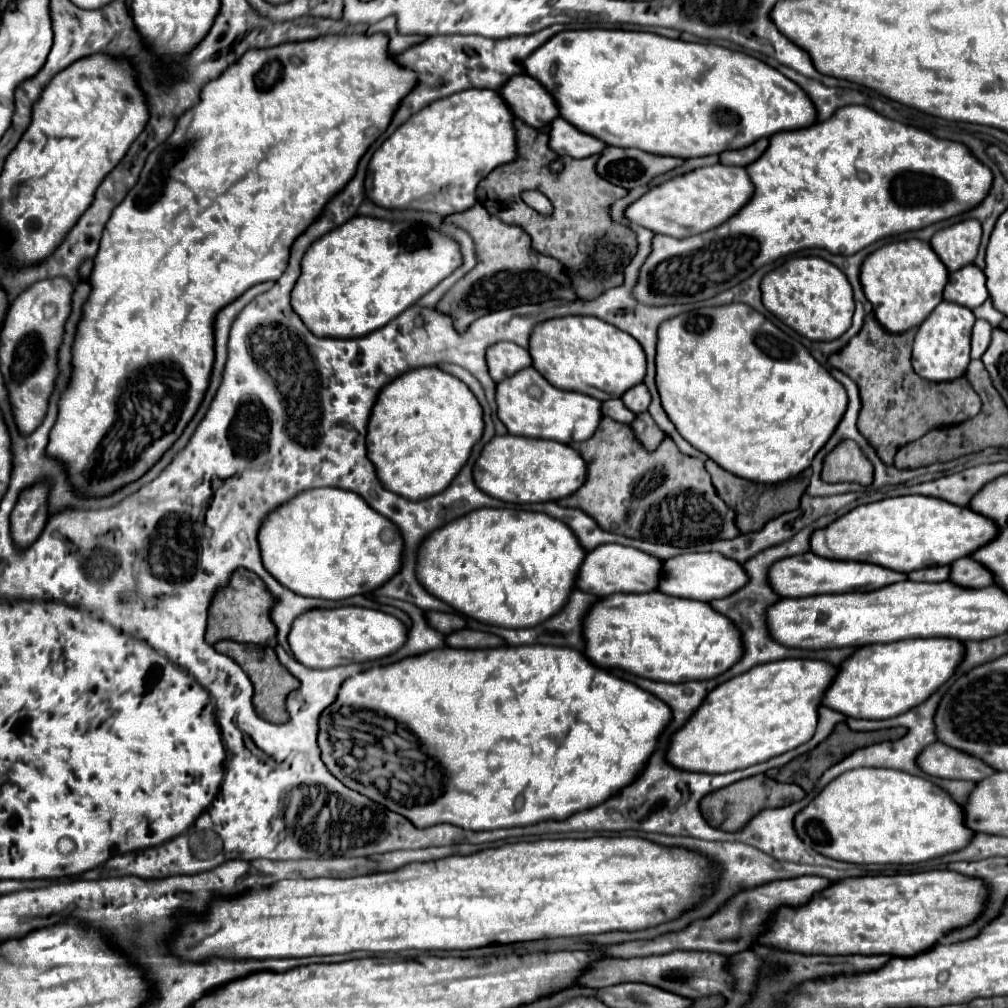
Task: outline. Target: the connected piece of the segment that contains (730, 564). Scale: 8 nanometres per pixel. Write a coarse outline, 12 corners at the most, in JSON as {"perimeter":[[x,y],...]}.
{"perimeter":[[723,554],[665,560],[657,590],[711,602],[747,584]]}

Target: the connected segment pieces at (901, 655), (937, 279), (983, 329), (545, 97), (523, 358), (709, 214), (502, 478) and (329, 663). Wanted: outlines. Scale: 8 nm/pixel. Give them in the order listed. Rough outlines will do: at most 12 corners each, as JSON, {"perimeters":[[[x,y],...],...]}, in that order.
{"perimeters":[[[955,638],[861,646],[823,706],[883,720],[925,702],[963,660]],[[911,238],[861,266],[861,284],[891,334],[919,326],[943,300],[947,268]],[[977,320],[971,358],[981,358],[991,342],[991,324]],[[529,74],[501,92],[515,116],[543,128],[559,116],[555,98]],[[513,342],[487,348],[495,382],[531,366],[525,348]],[[745,168],[655,186],[629,220],[673,238],[727,222],[753,196]],[[493,436],[475,484],[511,504],[571,496],[585,462],[567,444]],[[361,606],[313,608],[289,632],[311,668],[369,662],[407,640],[401,620]]]}

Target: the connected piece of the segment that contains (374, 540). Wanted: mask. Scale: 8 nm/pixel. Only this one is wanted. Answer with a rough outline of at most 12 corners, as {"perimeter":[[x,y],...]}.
{"perimeter":[[341,488],[263,518],[267,572],[299,596],[373,592],[397,526]]}

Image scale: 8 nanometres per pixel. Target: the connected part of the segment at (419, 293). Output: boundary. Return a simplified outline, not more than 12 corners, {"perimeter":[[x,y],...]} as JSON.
{"perimeter":[[353,220],[311,244],[291,306],[357,338],[461,264],[411,220]]}

